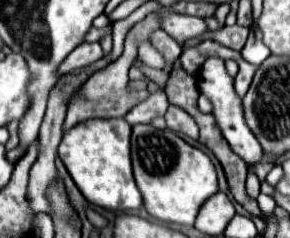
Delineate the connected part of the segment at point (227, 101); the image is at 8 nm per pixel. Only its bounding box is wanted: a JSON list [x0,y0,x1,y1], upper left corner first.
[195,56,263,166]

